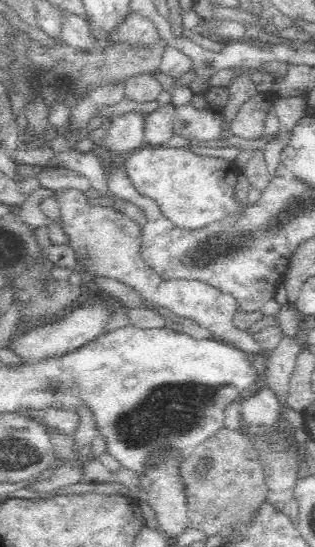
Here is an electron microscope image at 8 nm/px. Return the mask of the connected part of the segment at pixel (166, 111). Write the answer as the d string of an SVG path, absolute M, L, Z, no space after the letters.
M163 105L157 111L147 113L147 123L145 123L145 147L161 147L163 143L167 143L173 135L175 135L175 115L177 115L177 107L171 105Z

